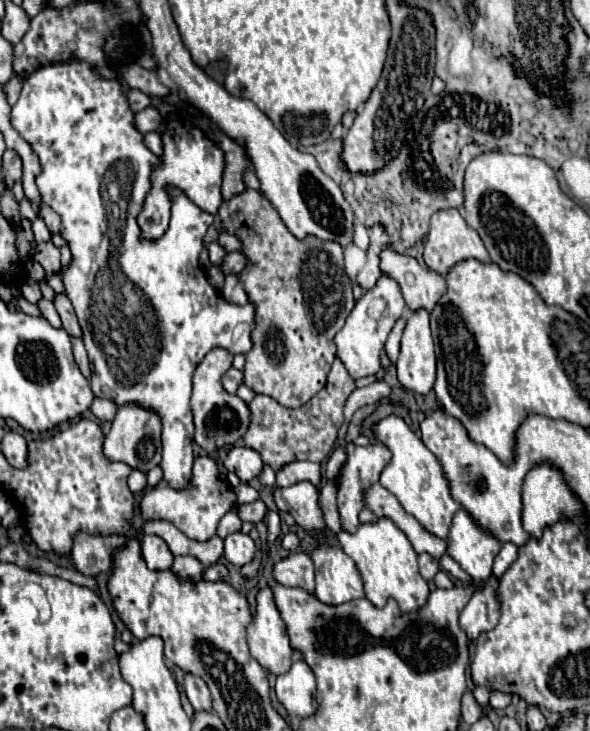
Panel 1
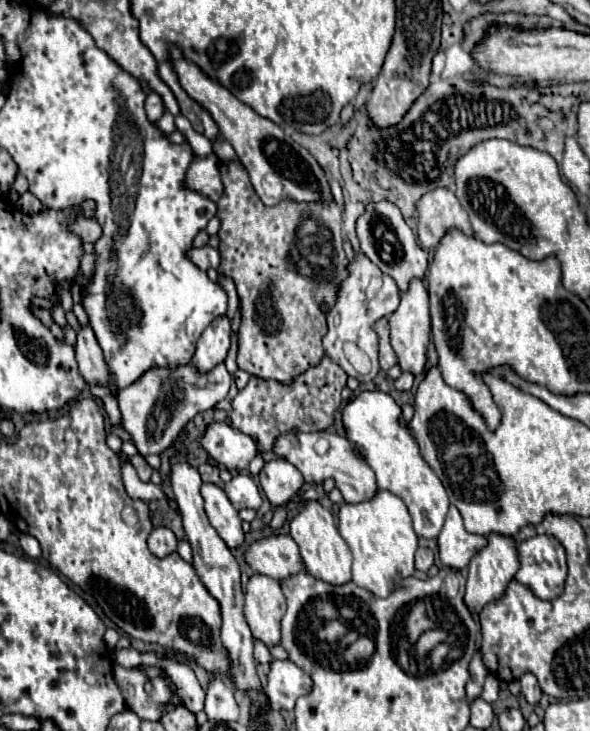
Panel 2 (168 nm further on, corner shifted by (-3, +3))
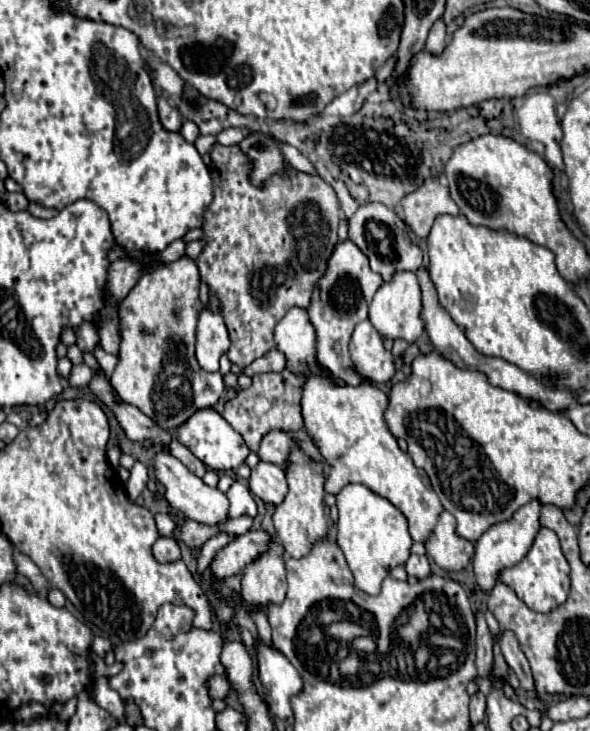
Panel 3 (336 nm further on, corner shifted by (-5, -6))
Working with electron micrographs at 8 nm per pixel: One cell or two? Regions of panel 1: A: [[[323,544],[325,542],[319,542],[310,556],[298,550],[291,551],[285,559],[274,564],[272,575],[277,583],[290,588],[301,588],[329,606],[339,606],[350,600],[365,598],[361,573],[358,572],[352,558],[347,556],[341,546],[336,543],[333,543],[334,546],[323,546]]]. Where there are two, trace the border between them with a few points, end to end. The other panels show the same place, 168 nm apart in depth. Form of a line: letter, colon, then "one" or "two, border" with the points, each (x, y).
A: two, border (310, 556), (313, 563), (314, 594)

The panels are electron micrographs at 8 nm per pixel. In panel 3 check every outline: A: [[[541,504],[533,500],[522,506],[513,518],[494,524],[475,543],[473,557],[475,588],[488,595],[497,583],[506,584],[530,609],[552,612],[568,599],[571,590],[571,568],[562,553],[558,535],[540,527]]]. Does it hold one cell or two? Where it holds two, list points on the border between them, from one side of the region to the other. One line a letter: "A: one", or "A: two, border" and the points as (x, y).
A: two, border (540, 527), (529, 550), (520, 561), (508, 567), (498, 577), (499, 582)

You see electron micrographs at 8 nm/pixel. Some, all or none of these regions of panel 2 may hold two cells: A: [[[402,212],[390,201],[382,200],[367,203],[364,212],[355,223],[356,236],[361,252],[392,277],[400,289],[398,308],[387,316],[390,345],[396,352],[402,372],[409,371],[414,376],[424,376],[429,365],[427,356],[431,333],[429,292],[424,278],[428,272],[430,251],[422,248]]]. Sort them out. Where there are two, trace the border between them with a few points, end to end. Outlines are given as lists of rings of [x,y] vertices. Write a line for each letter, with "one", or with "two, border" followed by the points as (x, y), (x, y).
A: two, border (423, 279), (414, 277), (407, 284), (407, 287), (401, 291)

